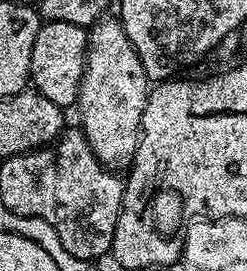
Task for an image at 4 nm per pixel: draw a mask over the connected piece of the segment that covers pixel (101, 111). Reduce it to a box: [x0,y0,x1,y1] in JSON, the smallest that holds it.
[77,16,149,172]

